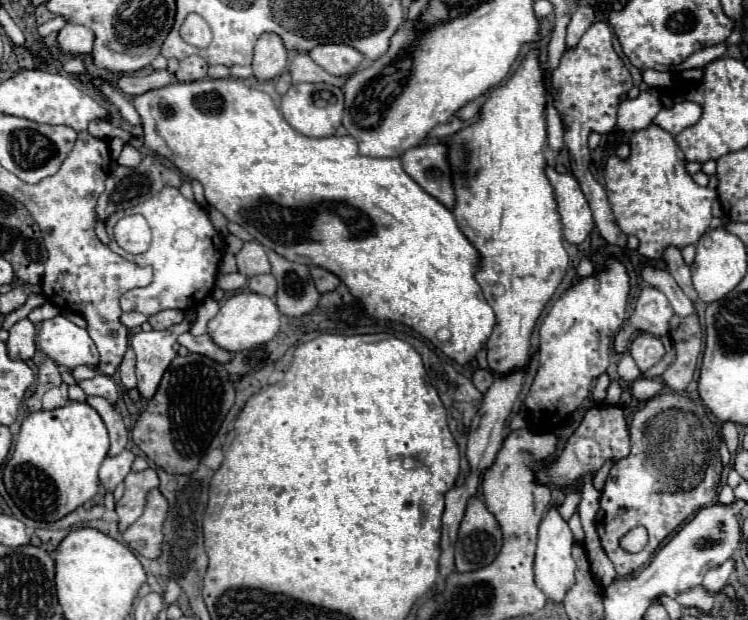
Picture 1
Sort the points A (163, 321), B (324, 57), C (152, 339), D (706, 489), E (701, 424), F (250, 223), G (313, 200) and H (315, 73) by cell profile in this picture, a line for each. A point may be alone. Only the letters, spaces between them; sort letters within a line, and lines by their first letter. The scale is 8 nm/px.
A
B
C
D E
F G
H

